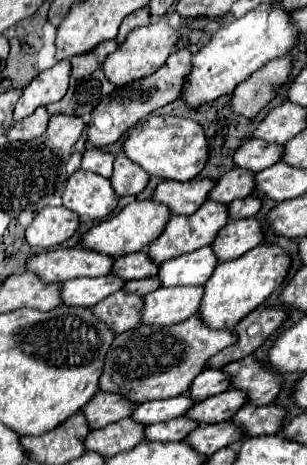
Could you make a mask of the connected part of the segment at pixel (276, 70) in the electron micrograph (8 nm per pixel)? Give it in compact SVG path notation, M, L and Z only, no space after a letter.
M284 55L282 59L270 61L266 69L258 71L256 75L240 83L234 89L232 101L230 101L234 113L244 115L248 119L256 117L266 107L266 103L272 97L276 97L274 87L290 83L288 73L290 73L290 55Z

